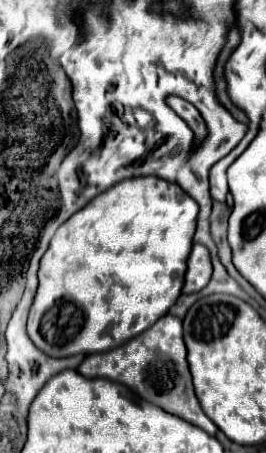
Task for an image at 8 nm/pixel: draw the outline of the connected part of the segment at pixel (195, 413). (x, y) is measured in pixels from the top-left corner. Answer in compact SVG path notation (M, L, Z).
M165 315L153 327L149 327L145 333L137 335L135 339L127 341L125 345L105 353L87 355L85 361L77 367L77 371L85 377L105 377L115 383L123 383L133 393L139 393L145 401L153 401L153 405L159 405L161 409L201 427L209 435L215 435L217 425L203 413L195 397L185 355L187 349L183 343L181 319L175 315Z

